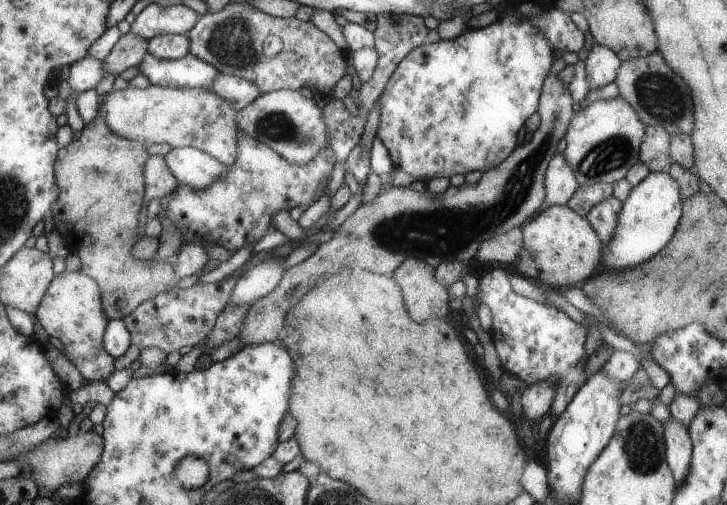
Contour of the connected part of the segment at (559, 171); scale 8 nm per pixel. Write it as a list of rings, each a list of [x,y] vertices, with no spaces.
[[[558,153],[558,156],[550,161],[545,173],[544,205],[566,205],[578,188],[580,183],[577,180],[577,172],[570,166],[565,155]]]

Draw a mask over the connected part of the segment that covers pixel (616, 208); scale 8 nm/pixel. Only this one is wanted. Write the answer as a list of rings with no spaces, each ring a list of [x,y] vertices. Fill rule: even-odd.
[[[610,196],[600,204],[593,206],[592,210],[585,215],[600,236],[602,249],[608,242],[612,242],[617,234],[617,225],[619,224],[623,204],[624,202],[616,197]]]

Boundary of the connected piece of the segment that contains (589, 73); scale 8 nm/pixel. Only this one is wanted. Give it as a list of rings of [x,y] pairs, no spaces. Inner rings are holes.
[[[594,43],[585,61],[586,80],[590,90],[603,88],[617,80],[621,57],[610,47]]]

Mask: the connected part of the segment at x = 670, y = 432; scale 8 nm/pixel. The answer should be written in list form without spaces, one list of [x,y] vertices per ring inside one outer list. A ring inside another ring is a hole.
[[[672,418],[666,422],[666,458],[670,470],[676,478],[677,484],[684,482],[690,468],[692,458],[692,441],[688,434],[687,427]]]

